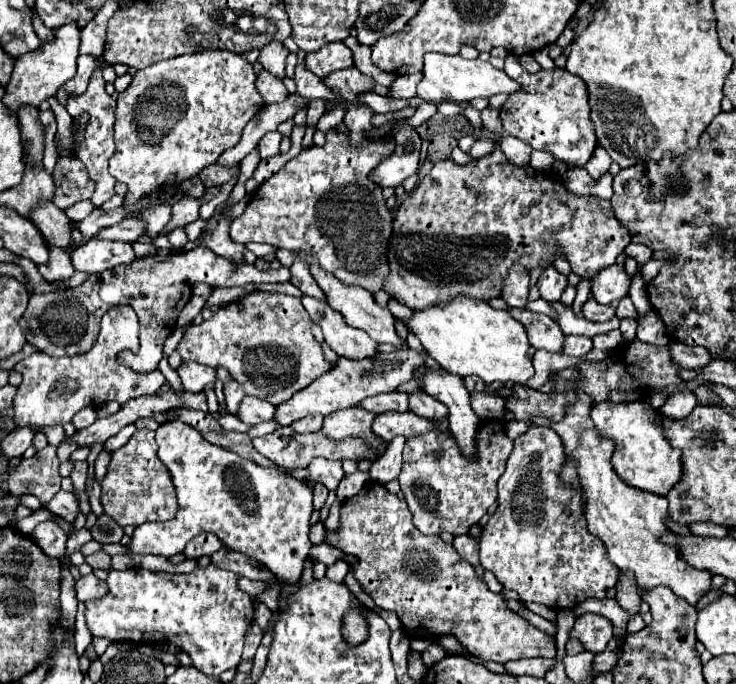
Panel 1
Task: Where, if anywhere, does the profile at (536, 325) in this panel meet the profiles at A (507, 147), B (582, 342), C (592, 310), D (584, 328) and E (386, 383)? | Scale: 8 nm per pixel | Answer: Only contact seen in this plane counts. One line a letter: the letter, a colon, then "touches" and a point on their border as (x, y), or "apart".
A: apart
B: touches (563, 343)
C: apart
D: touches (560, 327)
E: apart

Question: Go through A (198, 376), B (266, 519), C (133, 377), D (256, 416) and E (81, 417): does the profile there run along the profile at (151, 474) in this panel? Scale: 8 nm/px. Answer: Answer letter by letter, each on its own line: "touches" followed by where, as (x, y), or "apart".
A: apart
B: touches (172, 483)
C: apart
D: apart
E: apart

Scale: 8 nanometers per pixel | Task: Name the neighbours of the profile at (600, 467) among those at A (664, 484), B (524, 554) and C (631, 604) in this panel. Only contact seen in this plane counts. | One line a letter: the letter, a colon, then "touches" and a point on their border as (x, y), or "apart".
A: touches (611, 455)
B: touches (601, 540)
C: touches (634, 581)

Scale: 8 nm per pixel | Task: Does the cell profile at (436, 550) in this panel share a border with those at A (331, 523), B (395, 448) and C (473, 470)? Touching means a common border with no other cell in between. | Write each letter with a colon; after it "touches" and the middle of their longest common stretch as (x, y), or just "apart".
A: touches (339, 520)
B: touches (378, 481)
C: touches (414, 524)

